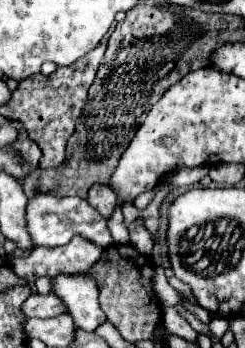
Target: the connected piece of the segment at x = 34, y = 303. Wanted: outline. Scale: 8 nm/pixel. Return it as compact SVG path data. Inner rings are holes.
M53 292L49 294L31 294L25 304L21 306L21 310L25 312L25 316L35 316L35 318L51 318L51 316L59 316L65 310L65 304L53 296Z

